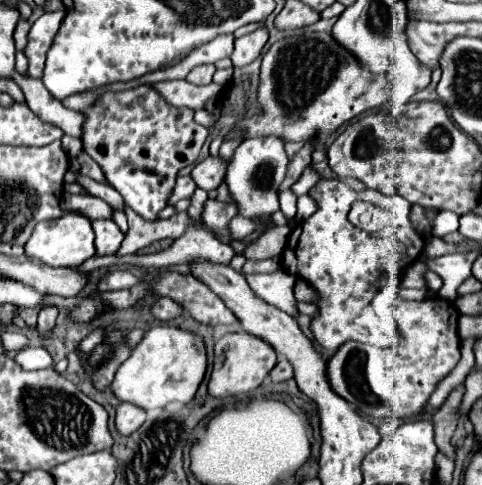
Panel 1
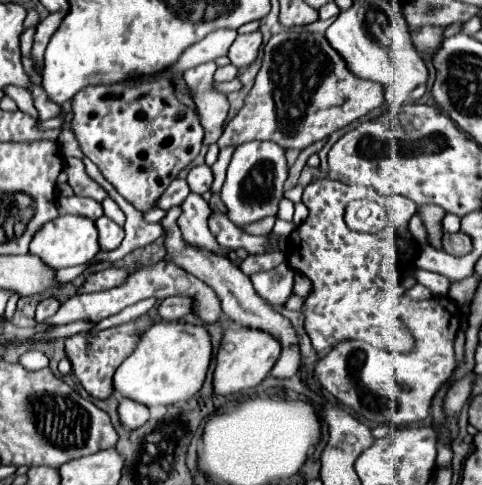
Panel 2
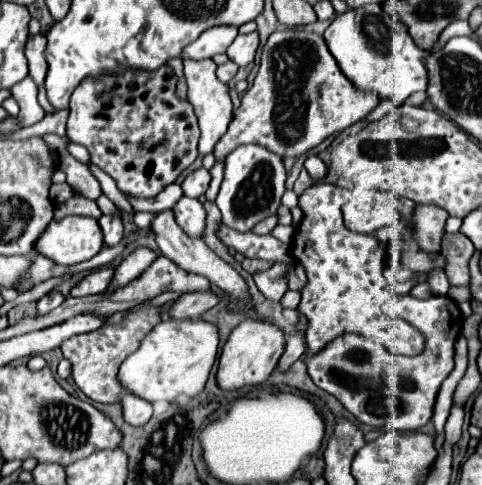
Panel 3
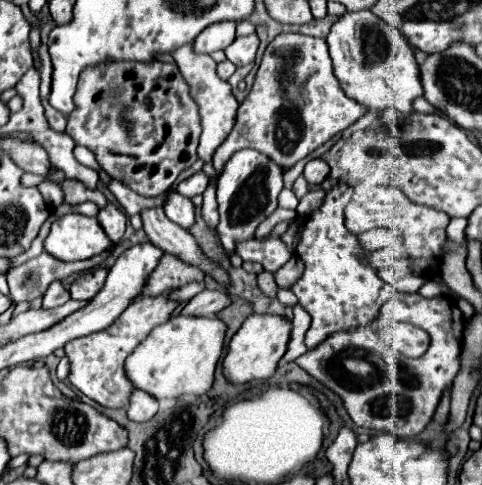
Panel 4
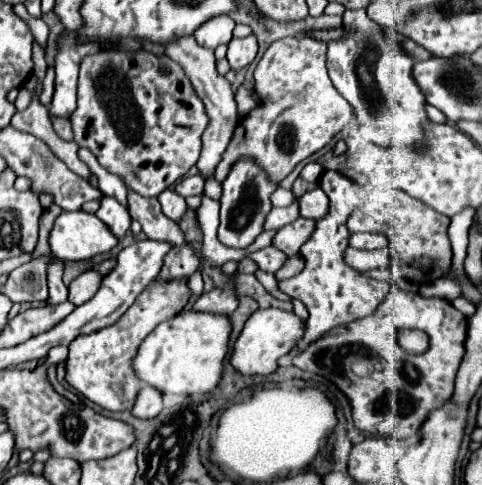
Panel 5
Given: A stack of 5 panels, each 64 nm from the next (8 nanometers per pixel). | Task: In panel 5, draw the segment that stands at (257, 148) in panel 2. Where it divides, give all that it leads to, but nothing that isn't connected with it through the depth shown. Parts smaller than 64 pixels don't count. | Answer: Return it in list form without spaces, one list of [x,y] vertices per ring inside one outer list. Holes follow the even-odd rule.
[[[242,160],[232,168],[228,178],[222,184],[222,198],[220,198],[220,226],[218,226],[218,240],[224,246],[230,248],[246,248],[250,246],[256,236],[264,230],[264,218],[270,212],[270,194],[278,186],[264,176],[256,164],[248,164],[248,160]]]

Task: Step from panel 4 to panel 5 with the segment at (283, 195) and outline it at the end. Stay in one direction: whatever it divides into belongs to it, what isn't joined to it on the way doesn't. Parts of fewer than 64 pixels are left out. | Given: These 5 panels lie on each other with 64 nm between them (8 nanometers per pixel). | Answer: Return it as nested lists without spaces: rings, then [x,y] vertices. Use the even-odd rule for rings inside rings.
[[[278,188],[272,194],[272,206],[288,206],[288,204],[292,204],[292,200],[294,200],[294,194],[284,188]]]

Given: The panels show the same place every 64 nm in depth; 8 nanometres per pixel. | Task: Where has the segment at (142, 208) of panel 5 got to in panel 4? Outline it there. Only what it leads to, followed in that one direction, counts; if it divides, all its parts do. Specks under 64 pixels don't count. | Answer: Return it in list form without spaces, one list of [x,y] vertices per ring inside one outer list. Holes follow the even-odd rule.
[[[162,208],[140,210],[140,218],[144,224],[142,228],[152,244],[162,248],[164,252],[174,252],[174,256],[180,256],[184,262],[198,266],[204,274],[210,274],[214,280],[228,284],[228,274],[216,264],[212,264],[208,258],[204,258],[190,232],[186,232],[178,224],[172,224],[172,220],[164,216]]]

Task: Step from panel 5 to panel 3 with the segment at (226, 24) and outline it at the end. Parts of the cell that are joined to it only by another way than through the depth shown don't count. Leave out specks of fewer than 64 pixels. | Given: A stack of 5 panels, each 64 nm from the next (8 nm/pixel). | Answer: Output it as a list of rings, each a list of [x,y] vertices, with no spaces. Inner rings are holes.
[[[236,26],[210,28],[198,40],[188,44],[188,48],[184,48],[182,56],[184,58],[194,58],[194,60],[204,60],[204,58],[212,58],[214,54],[222,54],[232,44],[236,34],[238,34]]]

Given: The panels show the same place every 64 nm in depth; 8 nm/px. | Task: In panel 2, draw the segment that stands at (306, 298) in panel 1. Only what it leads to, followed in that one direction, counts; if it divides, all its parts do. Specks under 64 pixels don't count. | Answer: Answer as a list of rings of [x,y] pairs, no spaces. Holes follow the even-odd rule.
[[[296,272],[294,274],[294,294],[298,294],[300,298],[304,298],[308,292],[310,292],[310,280],[304,274]]]

